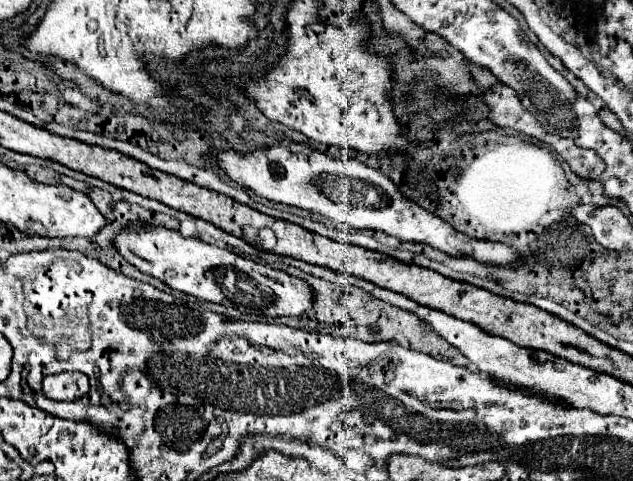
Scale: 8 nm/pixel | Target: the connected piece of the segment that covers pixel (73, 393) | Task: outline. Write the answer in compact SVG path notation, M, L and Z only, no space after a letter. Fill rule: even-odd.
M64 371L56 375L48 375L42 381L44 395L56 401L76 401L82 399L90 391L90 381L80 371Z

